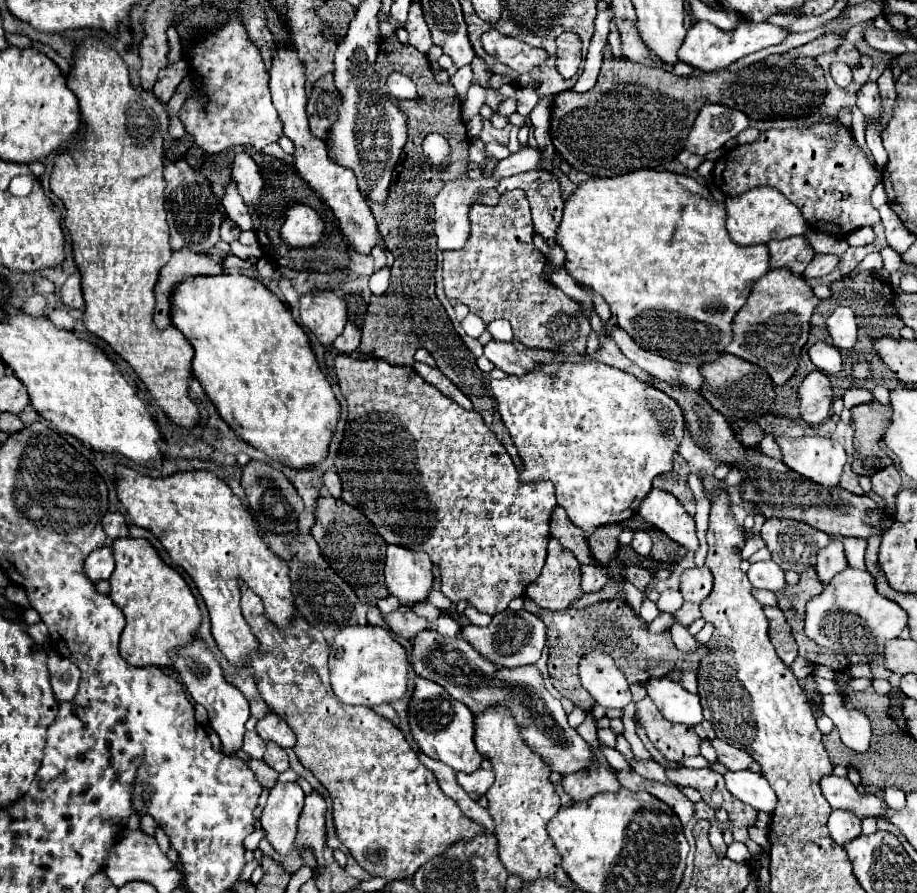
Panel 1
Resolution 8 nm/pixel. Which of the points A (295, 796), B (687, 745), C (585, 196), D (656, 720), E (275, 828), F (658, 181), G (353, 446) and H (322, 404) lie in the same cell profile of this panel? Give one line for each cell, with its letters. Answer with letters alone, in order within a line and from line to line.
A E
B D
C F
G
H

